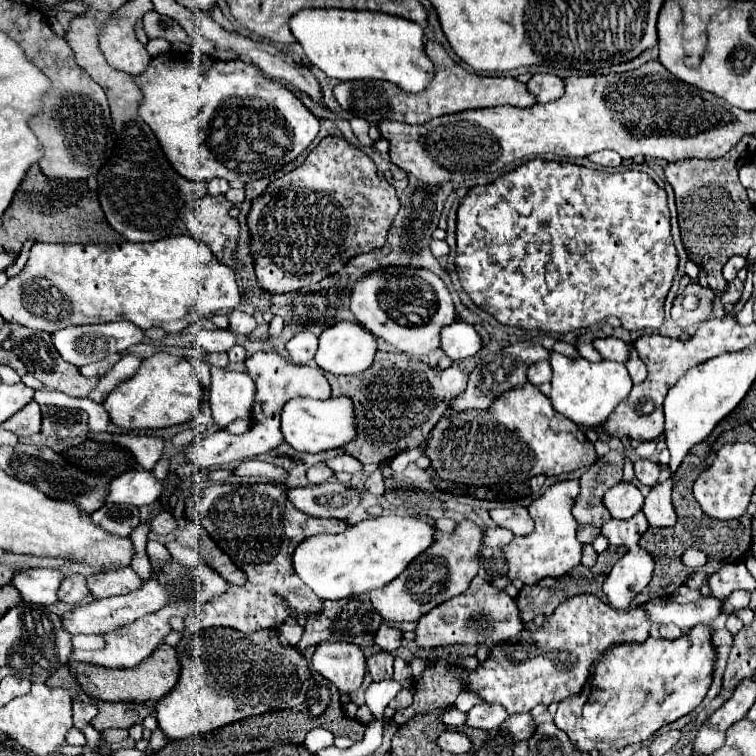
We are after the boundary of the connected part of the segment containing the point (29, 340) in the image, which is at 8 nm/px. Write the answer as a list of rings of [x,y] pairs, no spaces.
[[[12,326],[10,332],[10,340],[12,344],[12,352],[22,360],[22,364],[28,368],[28,374],[32,374],[36,380],[40,380],[46,388],[54,388],[60,390],[72,398],[80,398],[80,396],[88,396],[90,388],[98,382],[96,378],[84,378],[76,366],[70,366],[68,362],[64,362],[60,358],[60,354],[54,350],[52,344],[52,336],[48,332],[38,332],[38,330],[30,330],[24,326]]]

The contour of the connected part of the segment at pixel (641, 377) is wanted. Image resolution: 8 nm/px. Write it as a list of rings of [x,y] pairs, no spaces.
[[[634,350],[634,358],[630,358],[630,362],[626,362],[626,368],[628,368],[634,384],[642,384],[642,382],[646,380],[646,366],[644,366],[644,362],[636,356],[636,350]]]

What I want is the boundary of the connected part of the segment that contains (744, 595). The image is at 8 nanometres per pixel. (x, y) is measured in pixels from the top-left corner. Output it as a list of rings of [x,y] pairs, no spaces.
[[[736,590],[734,594],[730,594],[728,600],[724,600],[722,614],[732,614],[734,610],[742,610],[748,606],[748,602],[750,602],[750,592],[748,590]]]

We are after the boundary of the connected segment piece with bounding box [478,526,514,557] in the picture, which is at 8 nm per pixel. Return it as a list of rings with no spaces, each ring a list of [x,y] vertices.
[[[492,526],[484,532],[484,541],[482,542],[478,551],[478,556],[482,555],[482,548],[504,548],[510,538],[514,538],[514,534],[506,528],[500,528],[500,526]]]

